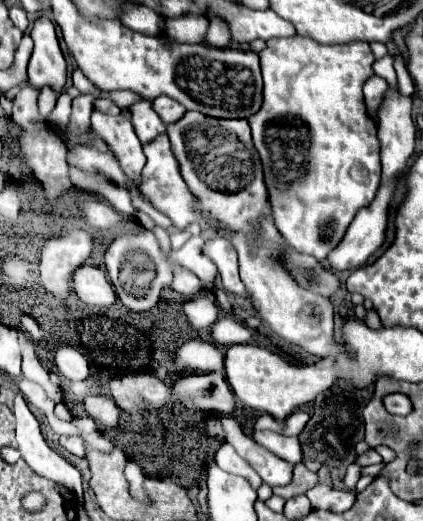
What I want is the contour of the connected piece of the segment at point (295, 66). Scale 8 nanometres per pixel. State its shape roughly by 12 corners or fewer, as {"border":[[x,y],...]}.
{"border":[[271,38],[247,120],[271,218],[325,260],[379,188],[367,42]]}

